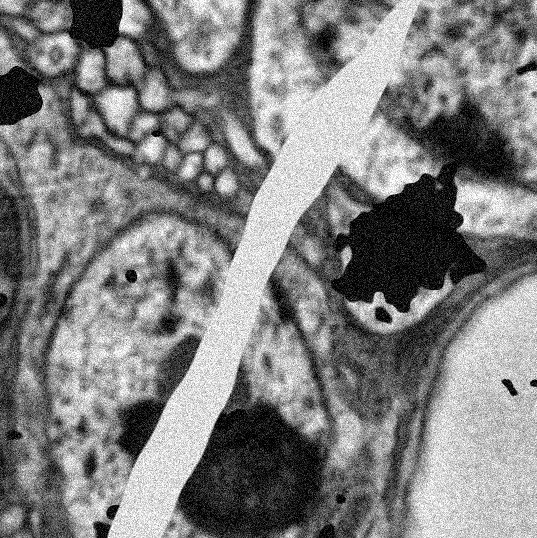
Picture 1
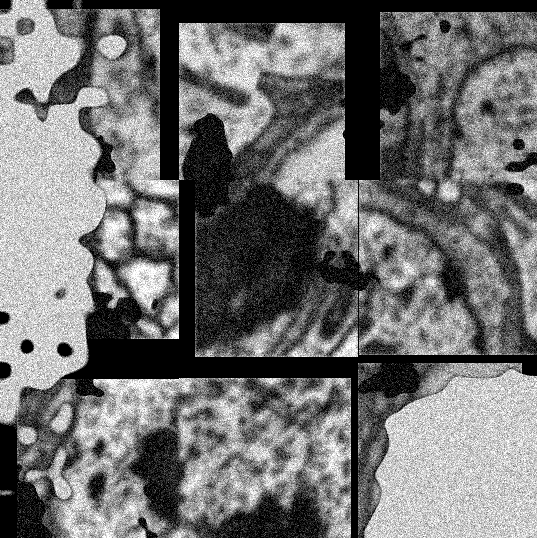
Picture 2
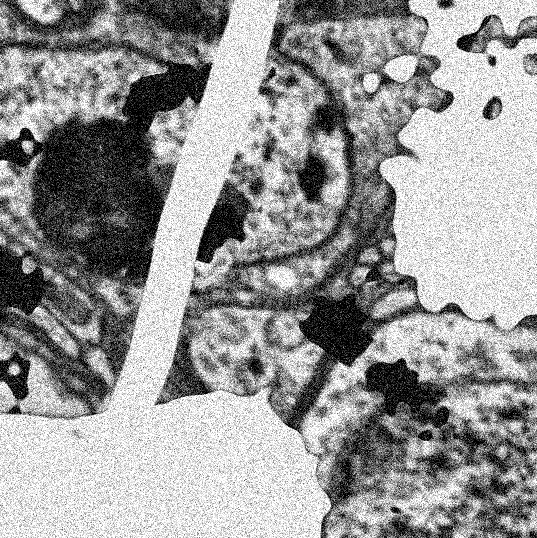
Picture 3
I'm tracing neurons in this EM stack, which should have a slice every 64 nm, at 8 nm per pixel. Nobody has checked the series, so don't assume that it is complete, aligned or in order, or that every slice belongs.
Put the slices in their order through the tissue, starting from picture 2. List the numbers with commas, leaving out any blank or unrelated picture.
2, 1, 3

